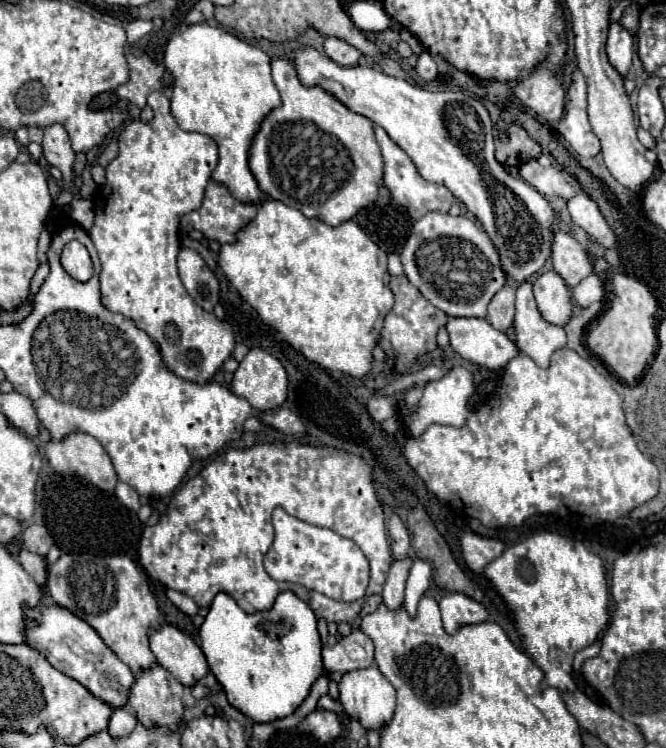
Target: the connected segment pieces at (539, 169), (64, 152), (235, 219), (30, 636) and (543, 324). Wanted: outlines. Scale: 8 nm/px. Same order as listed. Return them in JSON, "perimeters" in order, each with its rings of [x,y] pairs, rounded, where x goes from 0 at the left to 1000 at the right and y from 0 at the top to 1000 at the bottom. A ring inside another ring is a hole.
{"perimeters":[[[[806,214],[782,219],[779,227],[785,241],[800,251],[806,251],[815,262],[842,262],[845,267],[854,267],[857,262],[863,262],[863,251],[851,243],[842,227],[815,225]]],[[[77,166],[65,174],[65,209],[77,222],[86,222],[95,230],[98,246],[110,246],[110,217],[113,203],[107,201],[107,190],[101,174],[92,166]]],[[[314,243],[308,254],[308,267],[299,281],[284,283],[272,294],[272,305],[281,310],[299,307],[314,321],[326,321],[329,326],[341,326],[353,321],[353,310],[371,299],[371,294],[383,291],[389,273],[359,270],[338,246]]],[[[62,802],[56,810],[35,813],[35,818],[44,829],[53,829],[50,837],[41,837],[35,842],[41,864],[62,872],[77,890],[131,917],[134,925],[140,925],[170,947],[179,947],[179,941],[191,939],[197,909],[203,906],[200,898],[158,864],[152,850],[125,826],[77,802]]],[[[785,377],[776,385],[773,398],[773,460],[788,471],[806,489],[821,492],[833,465],[848,463],[848,441],[836,433],[821,430],[800,398],[797,377]]]]}

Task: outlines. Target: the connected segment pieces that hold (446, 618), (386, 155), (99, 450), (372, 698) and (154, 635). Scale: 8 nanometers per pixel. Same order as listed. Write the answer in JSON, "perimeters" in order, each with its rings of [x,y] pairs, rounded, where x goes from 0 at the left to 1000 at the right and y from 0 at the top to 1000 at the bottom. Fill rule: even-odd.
{"perimeters":[[[[674,791],[659,805],[665,837],[671,845],[683,845],[695,834],[716,834],[728,832],[734,826],[734,816],[728,807],[692,794],[692,791]]],[[[560,166],[560,174],[563,174],[563,184],[566,184],[566,193],[569,193],[572,203],[575,203],[575,217],[578,217],[575,246],[584,251],[590,270],[596,270],[599,275],[611,278],[611,283],[617,286],[620,294],[635,291],[635,289],[638,289],[641,283],[647,283],[647,281],[656,281],[656,283],[674,283],[677,273],[683,270],[680,259],[677,259],[668,249],[662,249],[662,246],[650,246],[650,243],[635,241],[632,233],[626,230],[620,214],[617,214],[617,211],[614,211],[614,209],[611,209],[611,206],[608,206],[608,203],[584,184],[584,182],[581,182],[581,176],[578,176],[572,168]]],[[[110,575],[104,578],[95,588],[74,588],[68,594],[68,610],[77,620],[77,626],[89,634],[119,634],[122,639],[128,639],[131,644],[143,647],[146,652],[155,652],[161,658],[173,655],[173,644],[176,644],[176,634],[173,626],[161,610],[161,604],[155,602],[155,596],[134,580],[122,578],[122,575]]],[[[566,890],[542,893],[515,901],[515,909],[509,912],[509,936],[518,947],[518,952],[527,960],[536,960],[548,976],[554,973],[572,973],[581,968],[593,952],[593,920],[584,914],[584,909],[569,898]]],[[[245,832],[239,840],[224,842],[224,861],[236,885],[251,893],[275,917],[293,914],[293,909],[314,898],[302,866],[266,837]]]]}

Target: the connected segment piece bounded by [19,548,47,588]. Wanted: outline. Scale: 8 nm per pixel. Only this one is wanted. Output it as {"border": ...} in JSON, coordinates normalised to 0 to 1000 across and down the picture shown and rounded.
{"border":[[[35,733],[32,741],[29,741],[29,751],[50,770],[50,775],[65,786],[68,778],[71,778],[71,751],[68,751],[68,746]]]}

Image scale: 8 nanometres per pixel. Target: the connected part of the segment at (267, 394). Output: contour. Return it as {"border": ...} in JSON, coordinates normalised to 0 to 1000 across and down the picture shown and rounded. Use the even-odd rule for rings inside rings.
{"border":[[[377,465],[359,484],[347,519],[383,548],[413,548],[431,535],[431,497],[413,476]]]}

